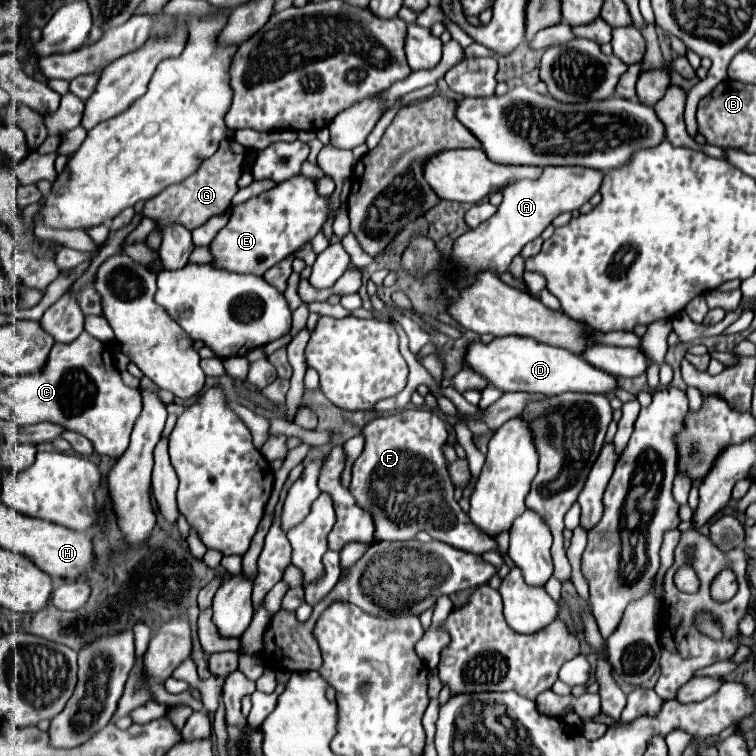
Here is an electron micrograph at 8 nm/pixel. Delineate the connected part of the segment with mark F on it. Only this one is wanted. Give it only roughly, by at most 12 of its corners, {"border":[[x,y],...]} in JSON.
{"border":[[425,408],[379,416],[349,492],[375,540],[427,532],[483,554],[453,498],[447,424]]}

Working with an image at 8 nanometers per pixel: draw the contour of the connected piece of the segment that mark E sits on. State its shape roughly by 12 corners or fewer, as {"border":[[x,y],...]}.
{"border":[[297,174],[233,206],[211,266],[263,276],[313,240],[331,196]]}

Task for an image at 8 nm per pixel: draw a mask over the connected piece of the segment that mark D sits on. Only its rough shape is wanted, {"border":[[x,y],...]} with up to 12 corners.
{"border":[[523,336],[473,342],[467,366],[503,392],[597,392],[617,378]]}

